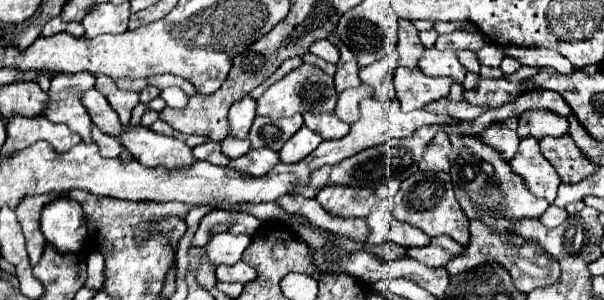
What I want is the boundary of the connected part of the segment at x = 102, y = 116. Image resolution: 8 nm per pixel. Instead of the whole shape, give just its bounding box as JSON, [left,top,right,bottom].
[82,92,122,136]

